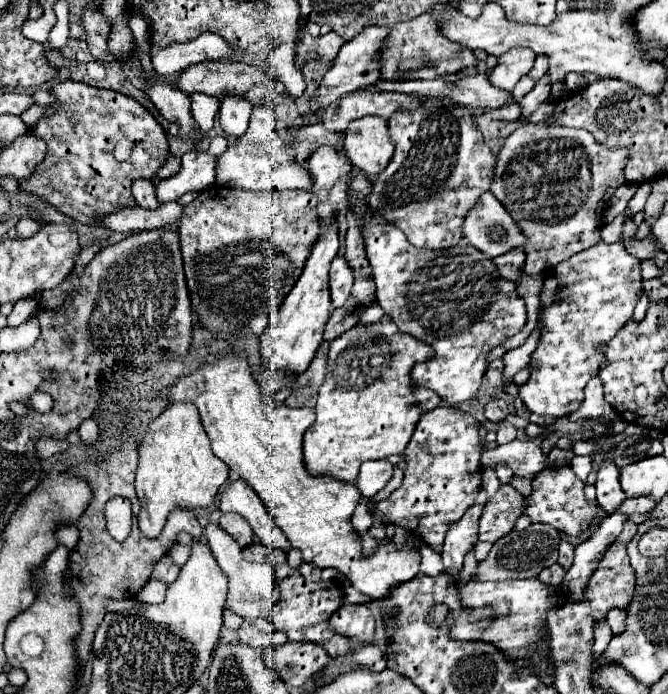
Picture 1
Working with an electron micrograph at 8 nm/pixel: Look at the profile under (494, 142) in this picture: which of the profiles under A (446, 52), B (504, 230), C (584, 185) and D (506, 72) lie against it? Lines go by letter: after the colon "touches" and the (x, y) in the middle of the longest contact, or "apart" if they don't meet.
A: apart
B: apart
C: touches (506, 138)
D: apart

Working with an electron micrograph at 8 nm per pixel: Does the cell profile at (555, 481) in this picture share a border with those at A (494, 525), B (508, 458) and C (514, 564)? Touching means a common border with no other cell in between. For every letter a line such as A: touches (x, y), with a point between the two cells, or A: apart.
A: touches (525, 505)
B: touches (539, 472)
C: touches (548, 524)

